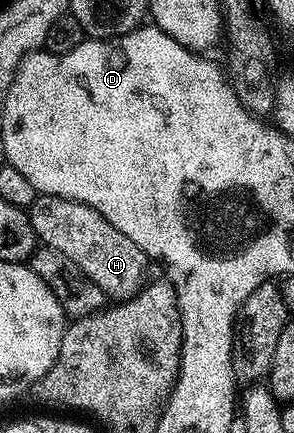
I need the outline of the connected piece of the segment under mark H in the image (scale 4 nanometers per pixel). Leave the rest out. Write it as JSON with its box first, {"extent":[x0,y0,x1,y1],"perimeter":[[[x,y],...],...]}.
{"extent":[28,194,147,300],"perimeter":[[[35,194],[28,214],[37,242],[56,249],[82,274],[83,280],[91,279],[104,294],[111,295],[111,300],[131,299],[142,290],[147,278],[146,255],[116,225],[108,225],[96,209],[55,195]]]}

